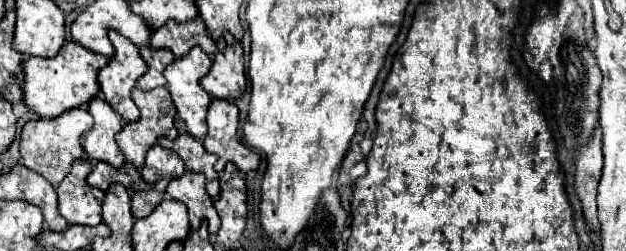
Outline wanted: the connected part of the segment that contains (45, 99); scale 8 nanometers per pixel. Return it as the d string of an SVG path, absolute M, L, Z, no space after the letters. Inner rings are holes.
M67 42L55 58L35 58L29 56L23 60L23 102L25 106L37 114L39 118L57 118L65 110L83 106L89 102L93 96L99 92L99 82L97 82L97 72L107 64L109 58L103 54L95 54L87 48L83 48L77 42Z

